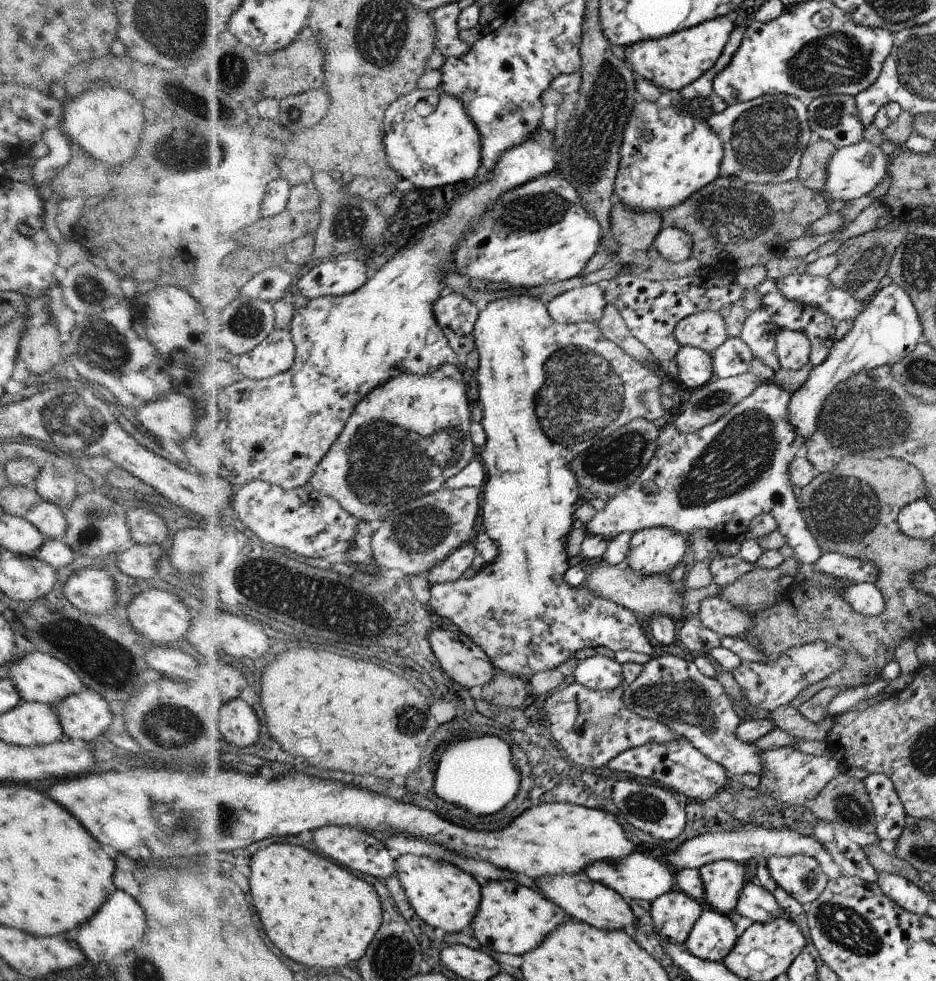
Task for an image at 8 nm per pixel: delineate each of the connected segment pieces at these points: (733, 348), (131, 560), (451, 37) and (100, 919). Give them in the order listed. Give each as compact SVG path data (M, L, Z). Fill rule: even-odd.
M728 337L711 355L714 359L715 378L720 379L750 372L755 358L740 337Z
M135 543L131 548L120 551L117 565L128 576L148 580L156 576L160 556L162 556L160 546Z
M448 4L431 13L438 26L438 42L436 42L438 52L442 52L447 58L460 58L460 56L465 56L466 52L471 51L472 46L462 42L459 38L457 20L460 6L458 4Z
M116 889L96 912L96 916L92 920L88 920L84 926L80 926L75 939L88 960L110 962L118 960L132 950L142 940L146 926L146 914L142 910L142 905L138 904L136 899L124 890Z

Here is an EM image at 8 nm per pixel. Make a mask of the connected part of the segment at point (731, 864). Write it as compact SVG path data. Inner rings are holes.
M721 860L701 866L699 873L704 884L703 905L724 916L736 912L740 890L749 880L745 865L733 860Z

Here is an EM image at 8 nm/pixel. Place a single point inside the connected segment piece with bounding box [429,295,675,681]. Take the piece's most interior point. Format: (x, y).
(548, 391)

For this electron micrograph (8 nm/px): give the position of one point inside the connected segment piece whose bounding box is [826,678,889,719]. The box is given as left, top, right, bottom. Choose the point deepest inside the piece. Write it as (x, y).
(842, 701)

